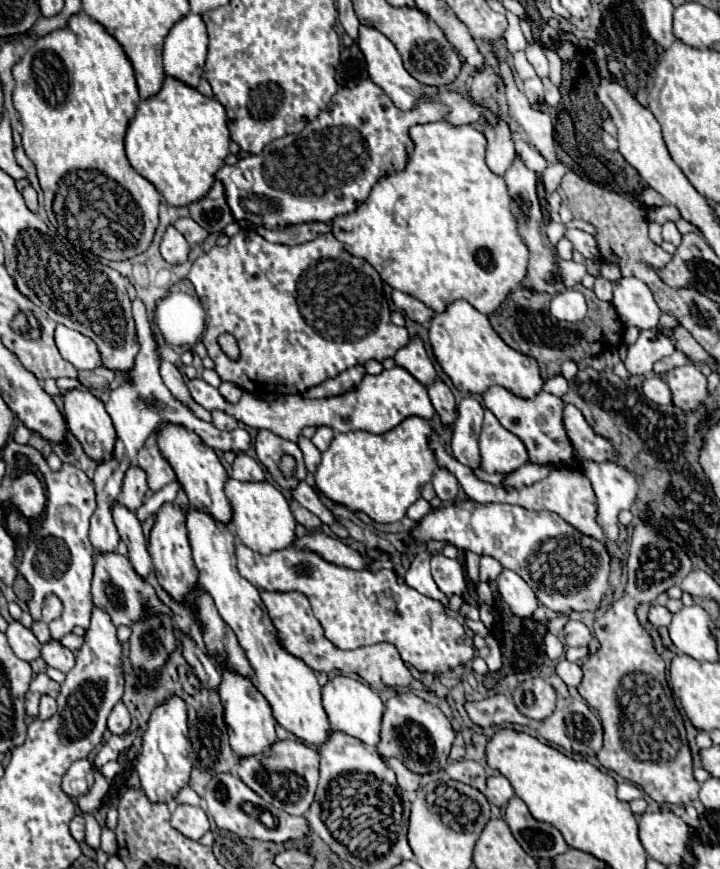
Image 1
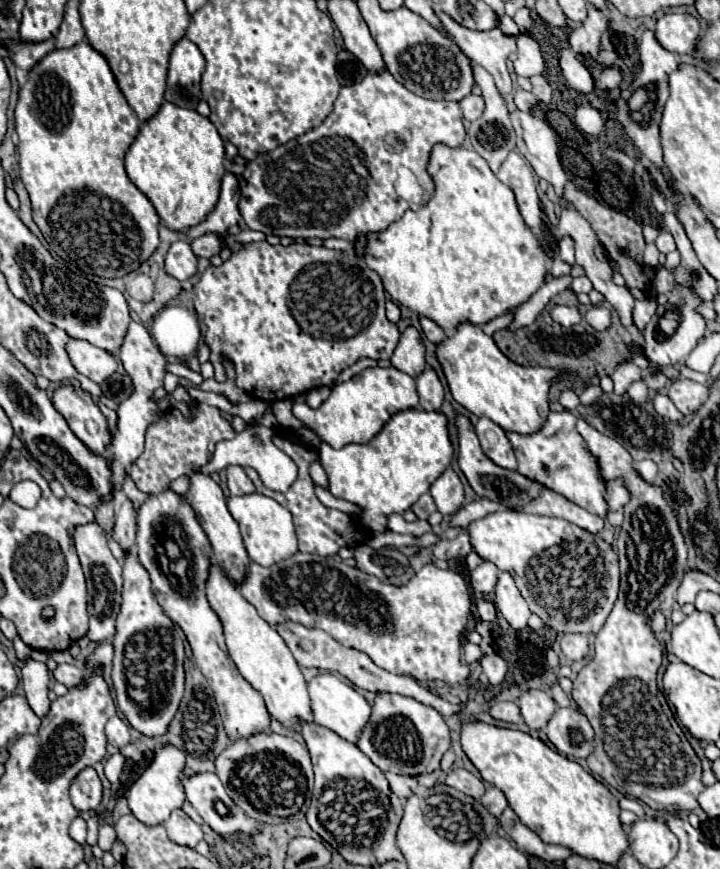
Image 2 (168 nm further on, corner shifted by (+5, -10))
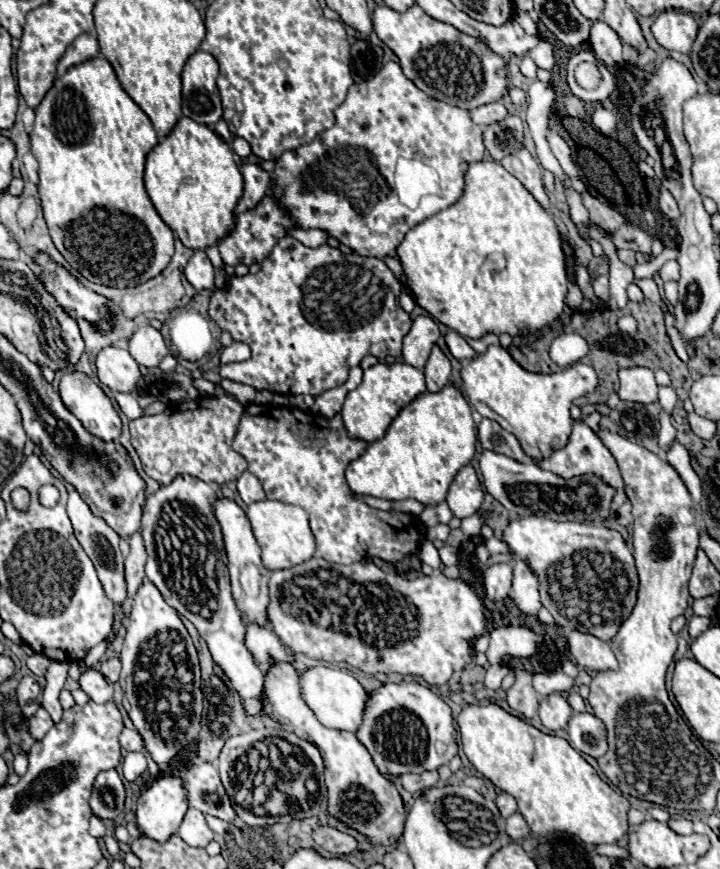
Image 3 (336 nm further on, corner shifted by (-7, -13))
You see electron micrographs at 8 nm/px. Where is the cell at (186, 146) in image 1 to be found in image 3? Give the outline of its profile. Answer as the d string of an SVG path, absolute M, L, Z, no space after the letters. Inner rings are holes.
M182 117L172 133L164 137L146 157L146 173L144 173L146 191L150 195L150 201L162 221L178 235L178 239L188 249L206 249L210 245L216 245L220 239L224 239L234 229L234 207L242 197L244 181L242 173L232 157L232 151L228 143L220 139L210 127L204 127L188 117Z

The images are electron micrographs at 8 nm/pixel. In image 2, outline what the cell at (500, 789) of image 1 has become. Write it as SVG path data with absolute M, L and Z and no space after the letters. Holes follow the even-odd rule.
M488 788L486 790L486 794L482 796L482 806L492 814L492 816L500 816L502 812L504 812L504 808L508 806L508 800L506 800L506 796L504 796L504 792L502 790L498 790L498 788Z

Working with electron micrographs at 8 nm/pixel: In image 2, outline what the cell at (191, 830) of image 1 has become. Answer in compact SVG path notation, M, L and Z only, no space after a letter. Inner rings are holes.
M174 810L172 816L164 822L164 826L166 826L168 838L176 844L194 848L202 840L202 828L196 822L192 822L182 810Z

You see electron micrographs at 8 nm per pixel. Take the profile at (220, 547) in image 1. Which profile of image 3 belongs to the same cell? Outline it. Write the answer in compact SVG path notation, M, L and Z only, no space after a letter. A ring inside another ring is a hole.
M248 625L246 647L252 651L262 671L268 671L268 667L276 661L290 661L290 663L294 661L288 649L280 643L280 639L276 639L276 633L270 627Z

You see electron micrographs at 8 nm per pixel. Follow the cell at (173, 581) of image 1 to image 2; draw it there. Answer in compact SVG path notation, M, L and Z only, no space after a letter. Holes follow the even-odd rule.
M164 490L160 494L152 494L140 506L136 554L150 574L152 592L164 614L184 630L194 652L194 662L208 680L216 704L220 706L220 716L228 738L236 742L240 738L250 738L258 732L266 732L270 726L270 714L264 706L264 700L240 676L236 664L228 656L228 650L224 648L220 618L212 612L204 596L204 580L208 576L212 546L202 526L198 524L196 514L182 496Z

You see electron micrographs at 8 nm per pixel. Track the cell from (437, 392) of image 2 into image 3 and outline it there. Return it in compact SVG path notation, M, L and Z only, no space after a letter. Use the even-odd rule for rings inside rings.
M438 345L432 347L432 353L430 353L428 361L426 361L424 373L426 373L428 391L434 393L434 391L440 391L444 385L448 385L448 381L450 381L450 361L440 351Z

